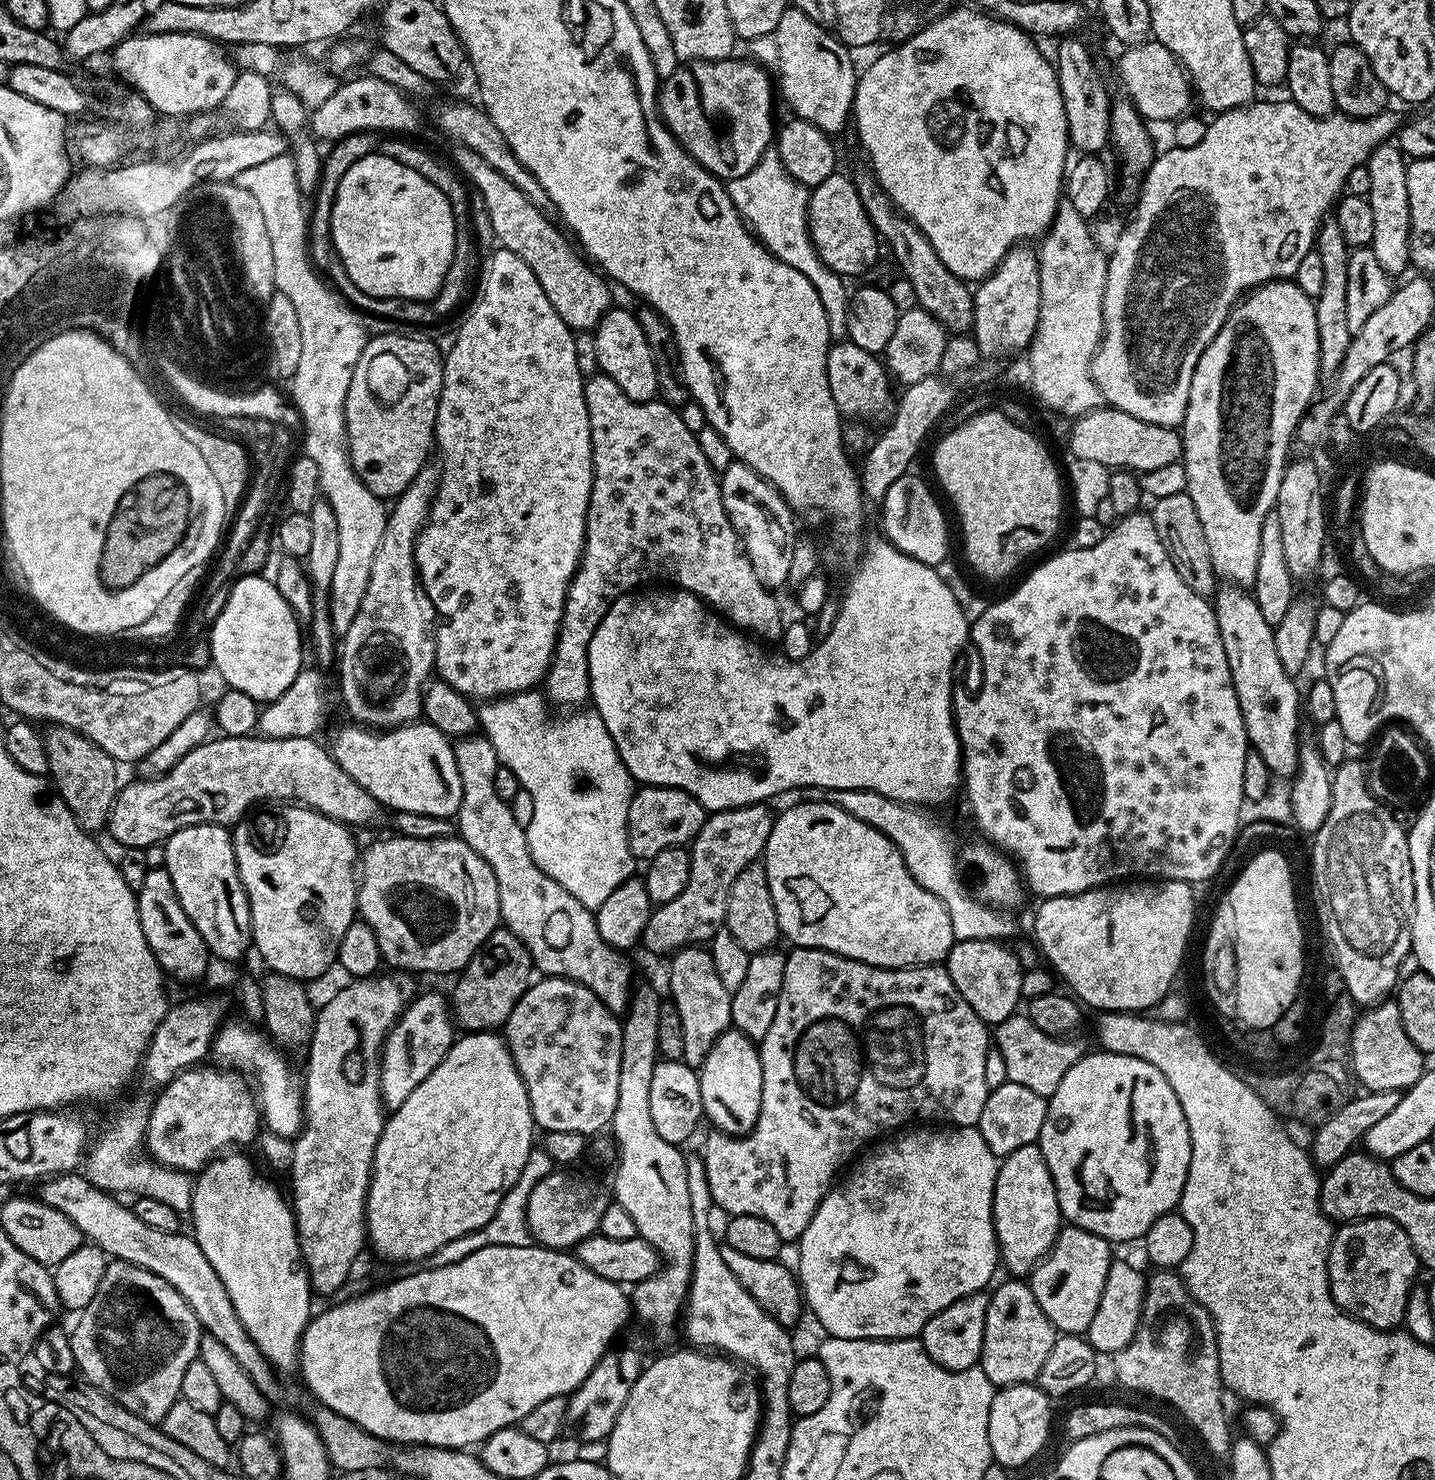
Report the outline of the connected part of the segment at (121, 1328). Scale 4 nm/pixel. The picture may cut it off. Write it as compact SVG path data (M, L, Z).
M109 1259L98 1294L90 1298L78 1319L70 1337L79 1374L147 1424L163 1422L166 1410L181 1399L186 1366L200 1355L202 1329L186 1298L166 1278L125 1260Z

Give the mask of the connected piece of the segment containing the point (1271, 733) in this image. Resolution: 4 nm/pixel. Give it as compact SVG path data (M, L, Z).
M1217 587L1214 607L1251 751L1257 752L1262 762L1266 762L1273 777L1291 778L1296 775L1296 768L1300 764L1302 692L1296 689L1297 681L1288 676L1286 670L1282 670L1278 650L1274 647L1273 625L1262 618L1256 597L1243 588Z

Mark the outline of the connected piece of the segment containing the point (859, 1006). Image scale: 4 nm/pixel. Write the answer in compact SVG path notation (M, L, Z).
M793 947L791 951L792 953L789 951L784 957L782 994L778 994L778 1011L774 1014L774 1023L770 1025L766 1038L758 1044L762 1062L762 1106L758 1122L746 1136L728 1136L724 1132L712 1130L704 1140L704 1180L708 1183L708 1192L712 1195L713 1202L722 1211L728 1212L729 1217L766 1218L766 1222L770 1222L770 1226L778 1230L778 1238L782 1242L799 1241L806 1226L810 1226L810 1218L814 1218L822 1198L833 1188L837 1179L836 1171L863 1144L871 1145L877 1138L917 1122L972 1128L979 1125L982 1106L986 1106L990 1091L986 1086L986 1054L990 1047L989 1025L985 1024L982 1018L978 1018L978 1014L970 1010L970 1002L966 1002L966 998L958 994L958 986L950 982L947 967L940 964L921 964L918 968L875 968L833 952L823 952L820 948Z

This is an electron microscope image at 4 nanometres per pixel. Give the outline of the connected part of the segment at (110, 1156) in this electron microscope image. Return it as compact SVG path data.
M136 1100L133 1104L126 1105L109 1122L108 1129L97 1140L95 1137L94 1147L87 1153L86 1175L94 1186L110 1193L132 1192L133 1197L154 1198L157 1202L166 1202L166 1206L178 1213L191 1213L193 1177L187 1172L179 1172L156 1163L146 1151L144 1135L148 1129L148 1110L147 1103Z

